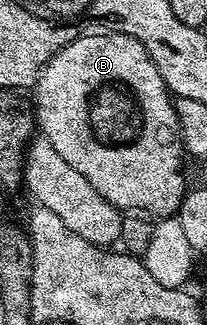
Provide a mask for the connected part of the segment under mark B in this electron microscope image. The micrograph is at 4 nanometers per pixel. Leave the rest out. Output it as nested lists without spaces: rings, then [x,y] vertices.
[[[112,31],[86,32],[84,35],[75,38],[71,43],[67,43],[67,47],[60,49],[41,68],[41,73],[37,77],[35,86],[36,93],[35,125],[40,136],[47,138],[51,143],[51,147],[55,147],[55,151],[59,151],[59,155],[63,155],[63,159],[67,159],[67,163],[71,163],[71,167],[75,167],[75,171],[79,171],[79,175],[83,175],[83,179],[87,179],[87,183],[91,183],[91,187],[95,187],[95,191],[99,191],[99,195],[103,195],[103,199],[107,199],[107,203],[111,203],[122,211],[140,211],[153,219],[171,217],[178,212],[181,201],[184,200],[187,192],[185,177],[181,174],[183,146],[179,119],[173,106],[174,98],[169,90],[165,88],[163,79],[157,70],[157,64],[153,62],[151,55],[147,55],[147,47],[143,47],[143,43],[139,43],[139,39],[135,39],[126,33]]]

